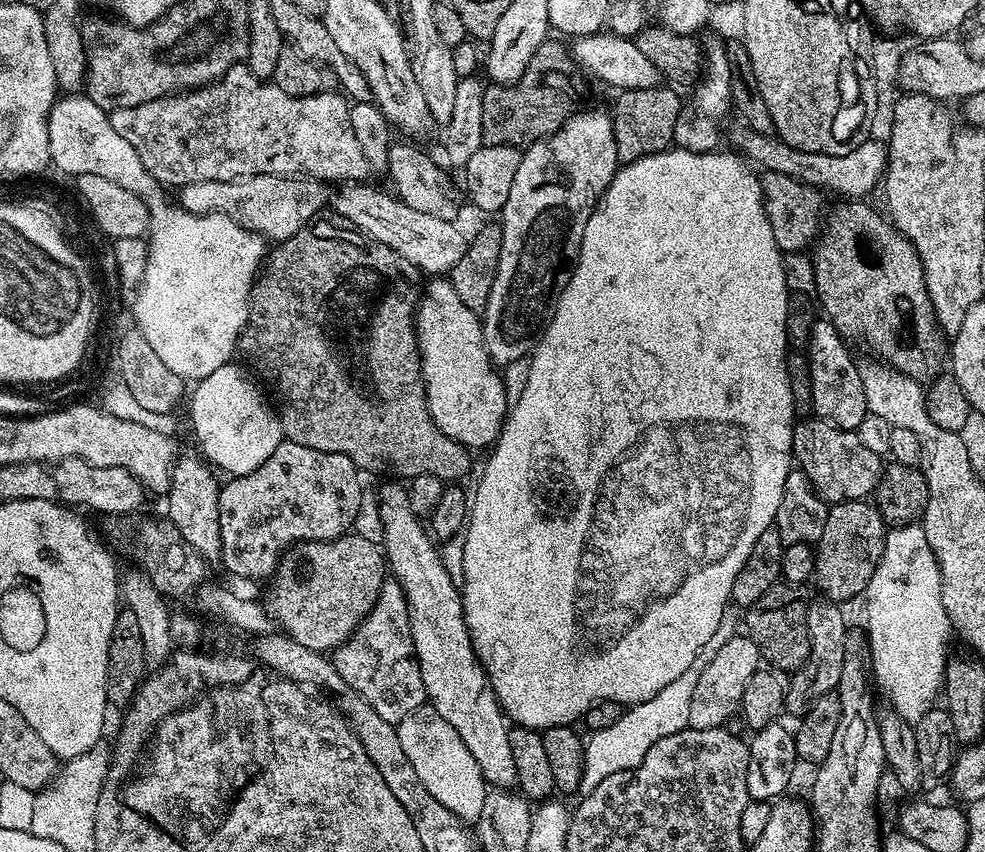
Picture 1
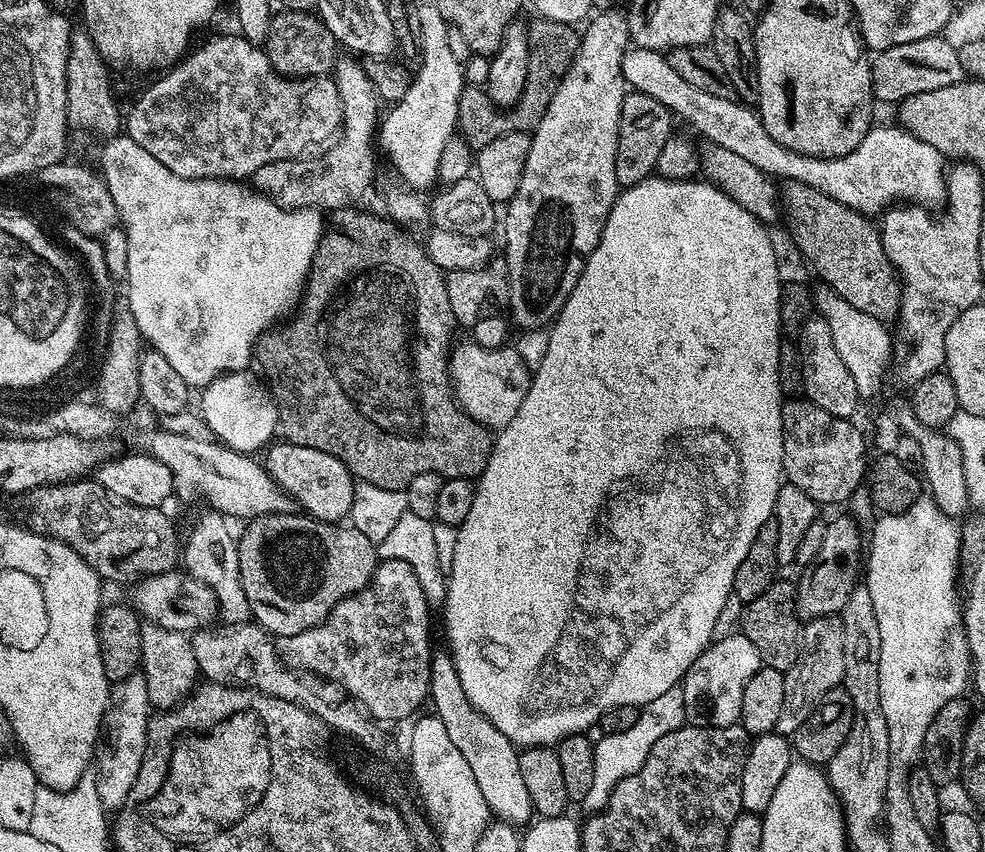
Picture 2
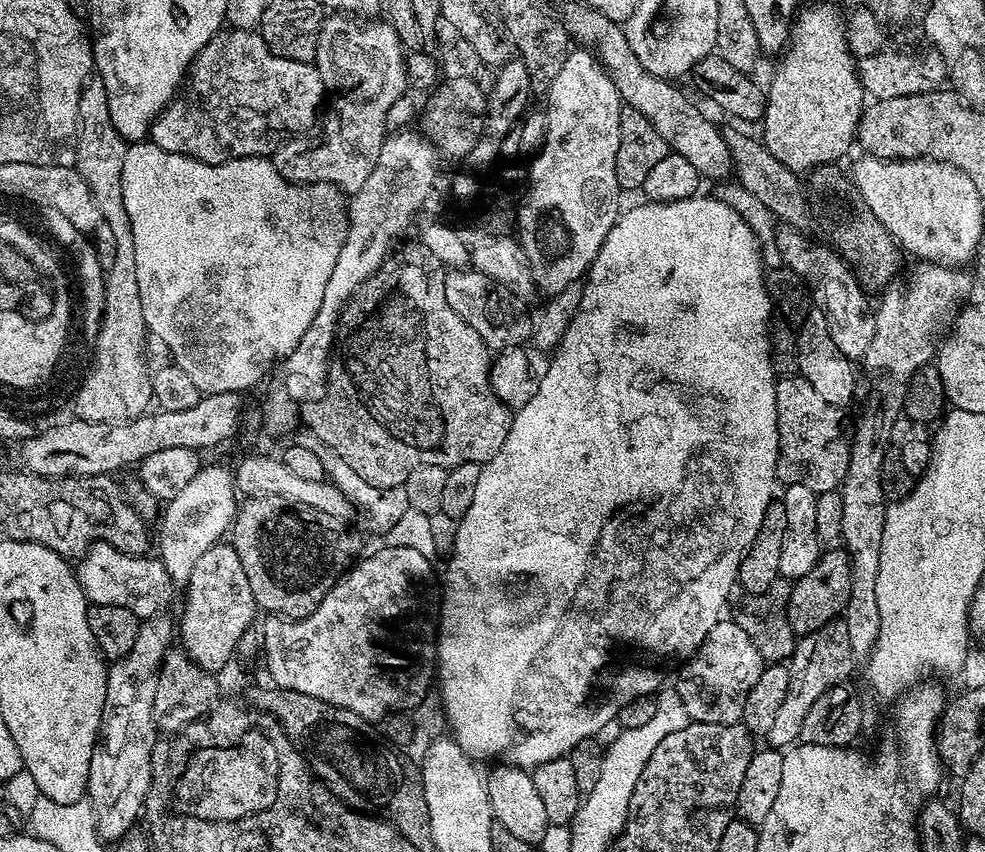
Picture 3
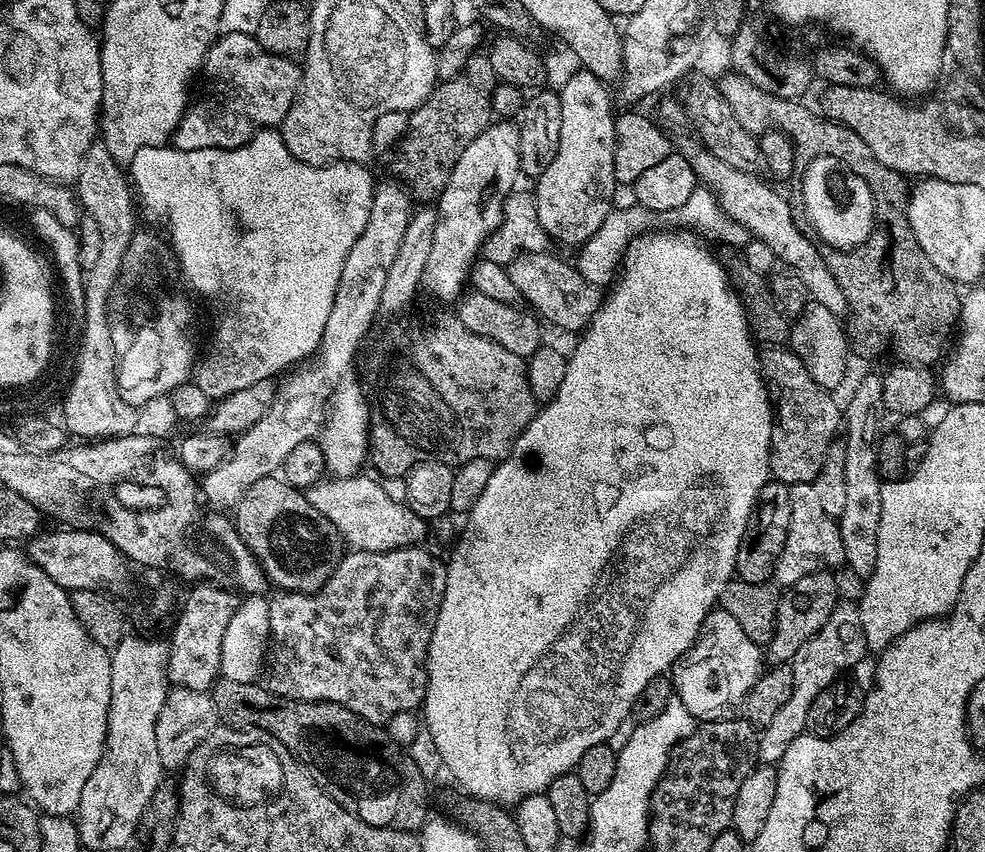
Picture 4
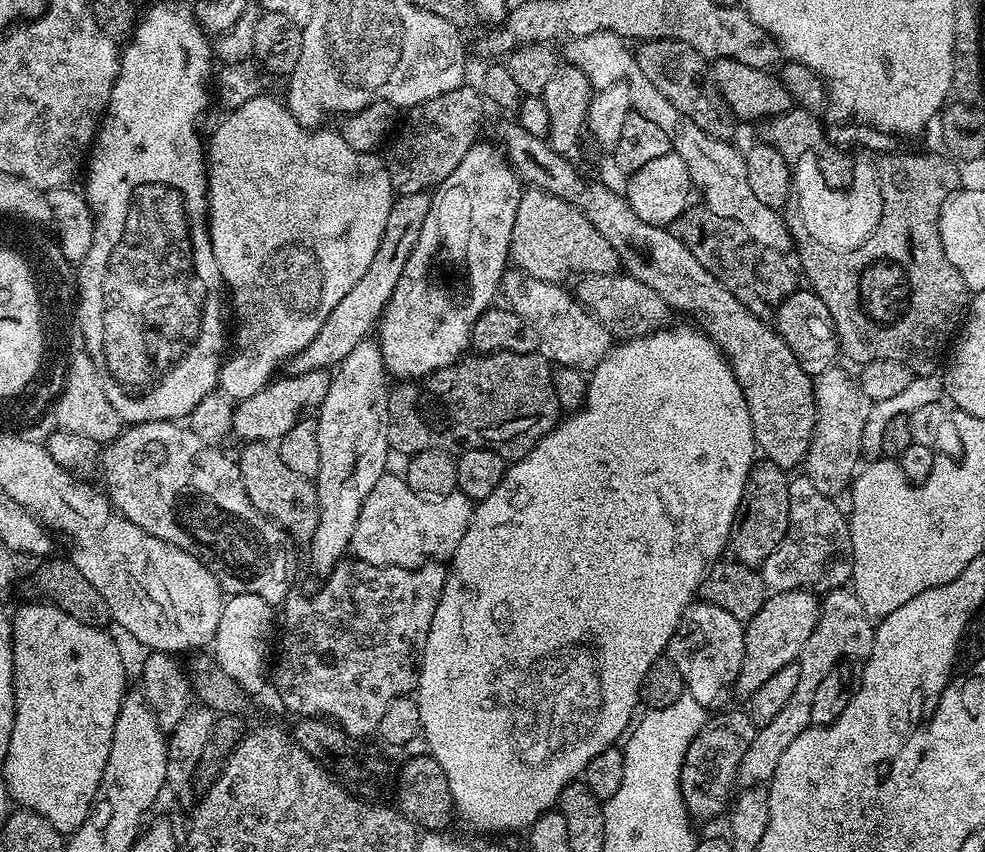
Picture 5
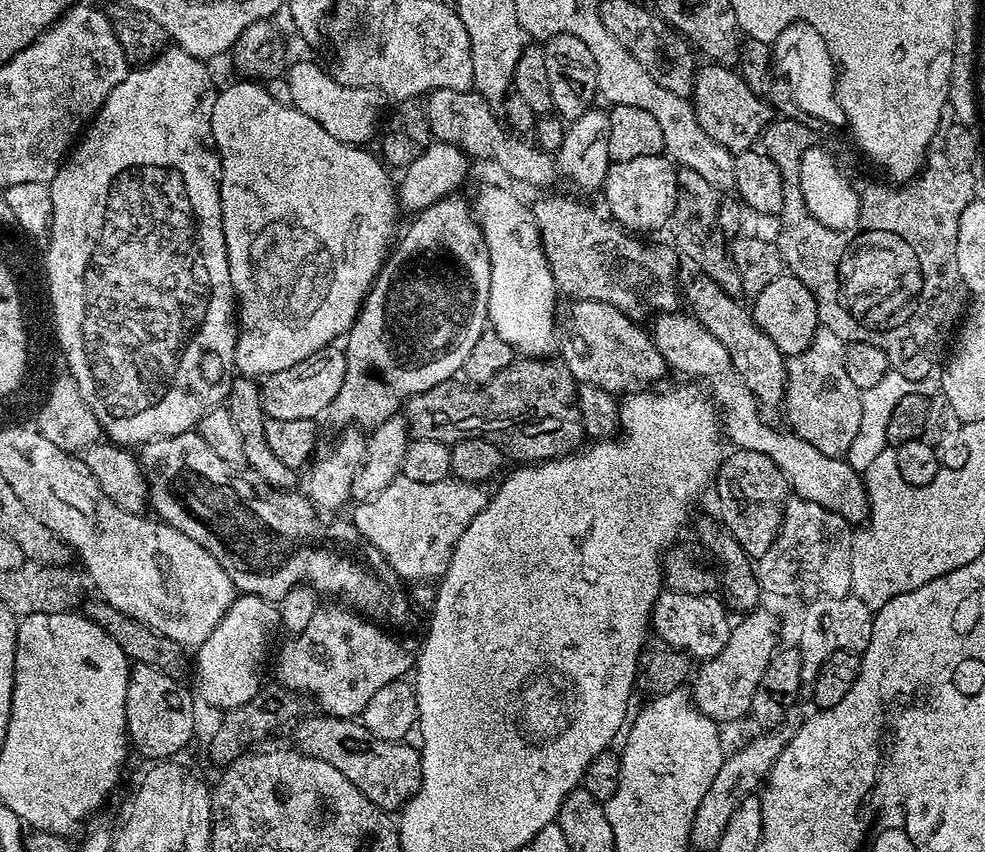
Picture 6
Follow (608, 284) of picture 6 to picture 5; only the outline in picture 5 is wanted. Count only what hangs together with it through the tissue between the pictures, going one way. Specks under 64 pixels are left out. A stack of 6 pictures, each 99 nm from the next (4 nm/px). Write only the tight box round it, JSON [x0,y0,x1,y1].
[510,190,621,282]

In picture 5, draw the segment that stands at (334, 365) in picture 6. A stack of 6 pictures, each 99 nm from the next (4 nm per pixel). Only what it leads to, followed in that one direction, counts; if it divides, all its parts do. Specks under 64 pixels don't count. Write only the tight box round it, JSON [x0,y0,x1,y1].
[231,369,329,442]

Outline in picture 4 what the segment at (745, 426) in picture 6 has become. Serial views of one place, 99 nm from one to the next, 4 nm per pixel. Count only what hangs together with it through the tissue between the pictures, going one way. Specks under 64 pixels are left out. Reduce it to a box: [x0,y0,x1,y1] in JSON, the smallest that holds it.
[506,250,601,334]

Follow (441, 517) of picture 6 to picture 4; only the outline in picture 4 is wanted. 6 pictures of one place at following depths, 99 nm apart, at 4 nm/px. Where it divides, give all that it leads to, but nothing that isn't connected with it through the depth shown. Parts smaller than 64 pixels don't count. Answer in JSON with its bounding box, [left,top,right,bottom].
[306,474,426,552]

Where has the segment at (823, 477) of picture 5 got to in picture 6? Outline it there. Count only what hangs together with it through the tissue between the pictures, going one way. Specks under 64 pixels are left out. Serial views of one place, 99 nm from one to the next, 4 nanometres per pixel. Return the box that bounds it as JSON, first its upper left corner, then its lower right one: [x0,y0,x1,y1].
[786,328,862,458]

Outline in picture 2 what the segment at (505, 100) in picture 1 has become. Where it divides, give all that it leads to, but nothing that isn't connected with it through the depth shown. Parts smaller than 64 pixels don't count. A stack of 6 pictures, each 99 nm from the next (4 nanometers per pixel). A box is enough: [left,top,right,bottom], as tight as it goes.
[458,18,581,150]

